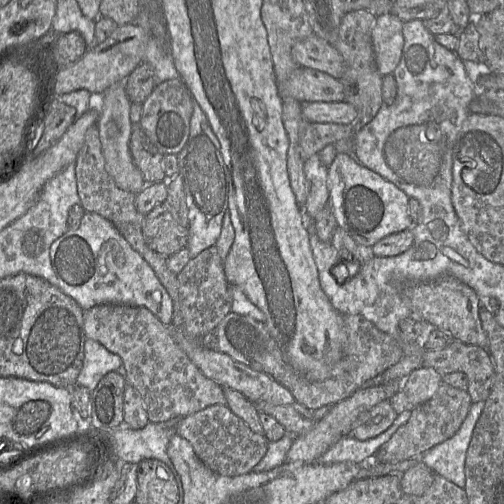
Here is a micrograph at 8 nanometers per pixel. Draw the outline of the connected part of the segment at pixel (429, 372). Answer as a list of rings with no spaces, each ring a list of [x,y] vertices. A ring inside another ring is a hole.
[[[420,367],[402,382],[402,391],[414,406],[430,400],[442,383],[442,376],[433,368]]]

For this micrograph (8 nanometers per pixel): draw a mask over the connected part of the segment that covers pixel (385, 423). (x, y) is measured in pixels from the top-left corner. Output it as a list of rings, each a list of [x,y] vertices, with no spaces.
[[[384,400],[359,415],[349,436],[360,441],[375,438],[387,430],[397,416],[390,401]]]

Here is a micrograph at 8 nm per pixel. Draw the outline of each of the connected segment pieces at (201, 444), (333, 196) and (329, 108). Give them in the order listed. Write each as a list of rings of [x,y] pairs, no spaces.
[[[210,405],[180,420],[176,433],[191,443],[199,459],[222,476],[239,476],[253,471],[268,449],[265,435],[253,432],[227,405]]]
[[[336,154],[328,167],[328,187],[329,207],[338,226],[360,246],[372,247],[381,239],[413,225],[409,215],[409,197],[349,154]]]
[[[302,102],[302,116],[314,123],[335,123],[350,125],[355,121],[357,111],[348,102]]]

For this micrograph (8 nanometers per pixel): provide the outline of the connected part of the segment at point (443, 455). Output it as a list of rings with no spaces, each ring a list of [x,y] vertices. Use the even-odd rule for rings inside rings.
[[[483,401],[472,403],[467,417],[456,434],[422,455],[421,462],[429,469],[462,489],[465,487],[467,450],[484,406]]]

